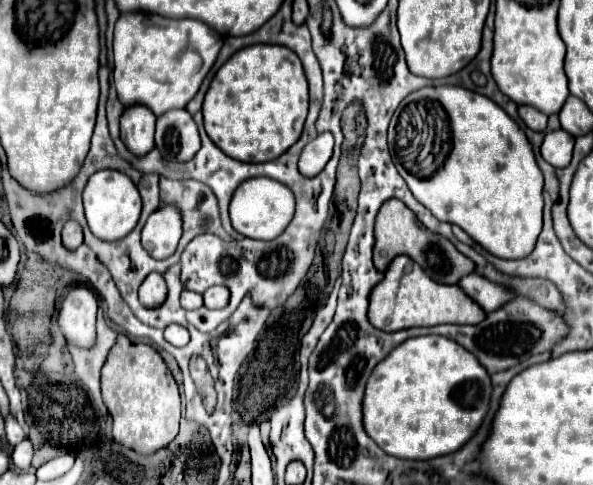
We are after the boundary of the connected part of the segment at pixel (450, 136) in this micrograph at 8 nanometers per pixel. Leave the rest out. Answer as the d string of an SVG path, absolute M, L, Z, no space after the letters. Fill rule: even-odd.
M426 86L416 90L394 112L388 128L388 146L414 198L440 222L458 224L472 240L498 258L524 258L534 250L542 230L544 178L524 130L496 102L462 86Z

